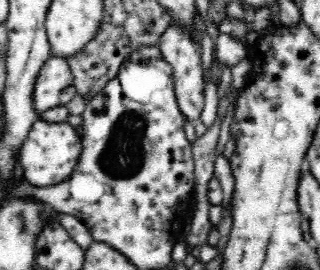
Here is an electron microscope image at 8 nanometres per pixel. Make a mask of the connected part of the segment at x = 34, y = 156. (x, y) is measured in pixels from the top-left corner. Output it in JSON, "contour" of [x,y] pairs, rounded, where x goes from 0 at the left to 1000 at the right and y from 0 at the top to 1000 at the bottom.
{"contour":[[[122,441],[97,463],[56,607],[72,622],[69,663],[116,693],[153,693],[206,667],[231,641],[256,559],[256,515],[213,452],[150,452]]]}

